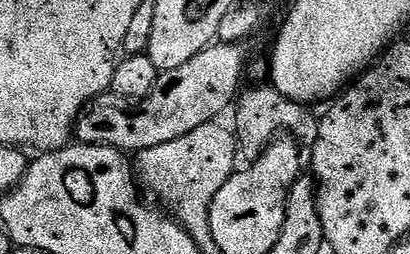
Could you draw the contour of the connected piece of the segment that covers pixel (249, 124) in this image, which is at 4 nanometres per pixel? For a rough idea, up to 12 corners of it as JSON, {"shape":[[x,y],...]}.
{"shape":[[268,84],[232,110],[241,159],[256,161],[283,132],[305,145],[319,121]]}

